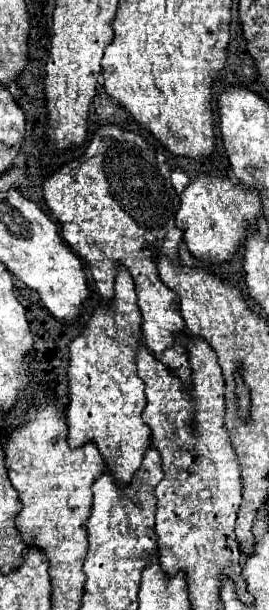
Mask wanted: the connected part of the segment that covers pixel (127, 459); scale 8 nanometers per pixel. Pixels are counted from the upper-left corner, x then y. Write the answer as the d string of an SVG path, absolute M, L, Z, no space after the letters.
M117 264L115 296L109 304L95 306L81 334L69 344L69 446L95 442L103 454L109 470L119 484L127 484L139 470L143 454L149 446L151 430L143 422L145 386L137 376L135 352L141 330L141 314L137 308L137 294L131 274Z

